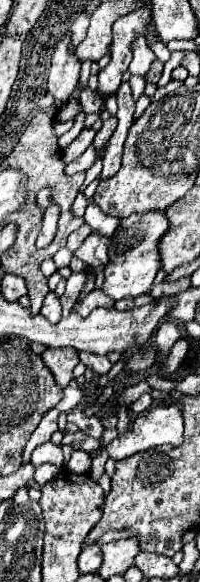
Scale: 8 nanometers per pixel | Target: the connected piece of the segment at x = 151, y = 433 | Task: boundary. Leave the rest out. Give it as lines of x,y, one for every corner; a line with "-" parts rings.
176,404
172,406
154,406
142,416
136,416
132,420
132,430
118,434
108,446
106,452
110,458
124,460
136,452
170,444
170,446
180,446
182,444
182,432
184,432
184,422
180,408

